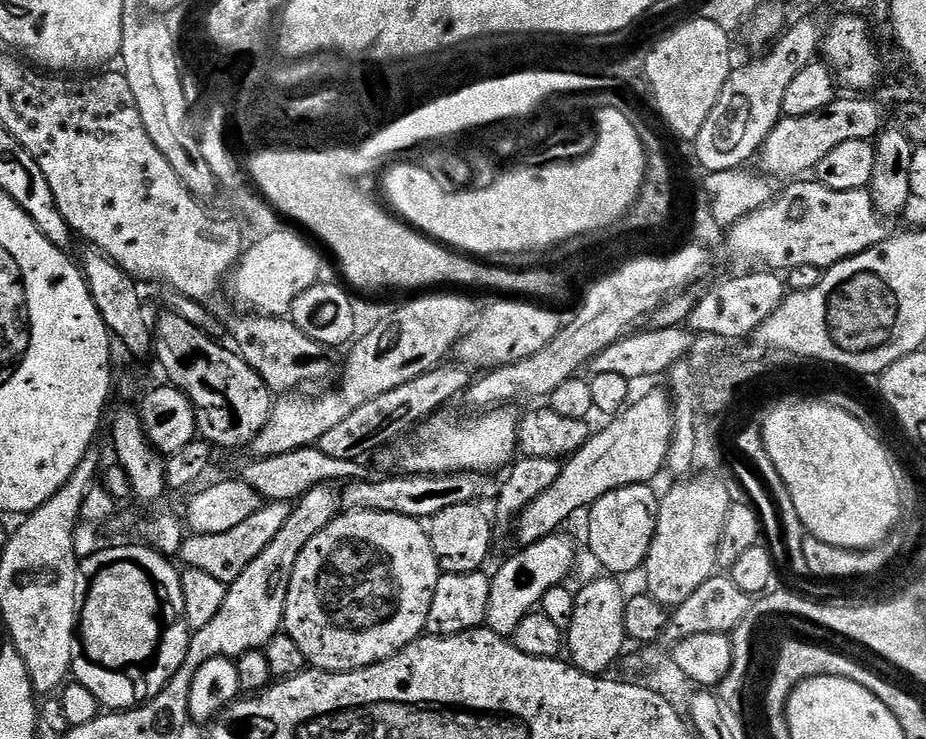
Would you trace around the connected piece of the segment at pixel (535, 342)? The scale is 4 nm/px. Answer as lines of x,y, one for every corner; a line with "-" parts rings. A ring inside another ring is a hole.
500,298
497,304
490,305
485,312
483,309
475,323
461,336
459,344
454,349
455,359
464,366
471,364
474,368
480,368
479,370
491,370
513,364
522,358
530,358
530,354
538,354
538,350
542,350
546,346
550,346
550,342
554,342
554,338
562,327
562,319
560,320
559,314
551,312
548,308
551,307
541,306
536,302
525,302
520,298

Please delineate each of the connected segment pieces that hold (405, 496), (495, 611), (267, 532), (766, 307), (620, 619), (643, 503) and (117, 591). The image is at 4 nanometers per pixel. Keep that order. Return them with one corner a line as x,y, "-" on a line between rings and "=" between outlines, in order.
451,472
441,476
395,475
389,480
372,480
369,484
349,483
340,493
343,511
402,514
423,521
425,518
442,514
442,510
450,510
450,506
473,503
480,492
480,480
482,480
479,472
=
565,534
547,536
533,544
523,545
496,573
491,573
490,602
486,610
486,626
500,636
510,638
518,630
518,622
526,618
542,602
546,590
565,583
576,564
576,544
=
268,502
257,512
250,514
250,518
246,518
246,522
234,526
234,530
226,530
226,534
185,535
180,547
179,563
182,562
180,564
184,568
202,570
203,573
218,578
218,582
223,584
233,584
242,574
242,570
246,570
246,566
250,566
250,562
254,562
254,558
258,558
258,554
262,554
262,550
266,550
266,546
270,546
270,542
274,542
278,530
282,530
282,526
286,526
286,518
290,518
292,510
291,503
=
748,270
745,276
732,276
729,280
724,280
721,284
716,284
701,300
697,299
692,305
692,312
689,314
686,324
693,333
704,336
721,336
724,340
742,340
744,342
747,336
751,337
762,326
762,322
766,322
766,318
770,318
770,314
774,314
774,310
778,310
778,306
782,306
786,295
786,284
783,279
780,280
775,271
772,270
=
619,579
592,580
576,592
574,622
566,630
566,656
573,668
591,676
603,677
604,672
624,652
628,640
624,625
626,592
620,589
=
635,484
614,490
593,504
588,516
588,548
605,568
605,573
632,572
648,557
656,533
656,515
660,509
658,492
648,484
=
120,560
120,564
112,564
108,572
91,577
92,585
88,588
88,597
83,597
78,623
78,640
81,645
84,643
82,652
90,660
90,666
86,666
84,676
78,677
75,683
79,684
84,678
90,694
105,709
127,710
153,700
170,678
174,678
186,658
190,629
186,620
180,620
180,596
168,596
161,581
156,580
148,568
140,568
136,560

